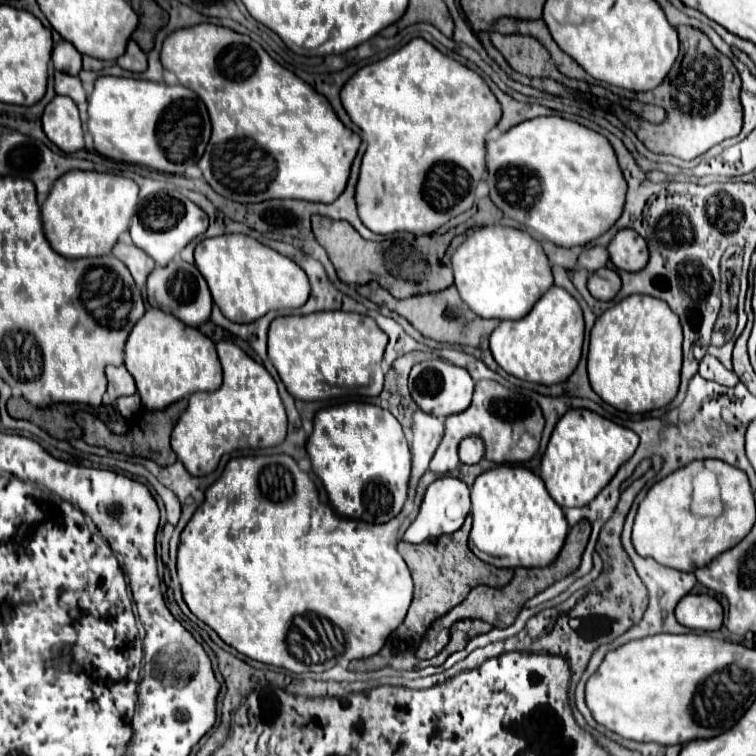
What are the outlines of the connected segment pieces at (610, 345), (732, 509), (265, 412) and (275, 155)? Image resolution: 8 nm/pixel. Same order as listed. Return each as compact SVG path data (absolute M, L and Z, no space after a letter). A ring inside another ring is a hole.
M631 295L607 309L591 331L587 371L593 391L625 413L647 413L673 401L681 379L683 331L679 317L661 299Z
M703 459L673 471L647 491L647 497L641 501L635 517L633 545L641 557L651 557L661 565L679 571L695 571L711 563L723 551L735 547L751 531L753 523L755 523L755 501L747 475L737 467L727 465L725 461ZM701 469L709 469L717 477L709 471L699 473ZM719 489L721 489L721 501L719 501ZM691 495L693 495L693 511L699 515L691 511Z
M217 343L217 353L223 367L223 385L213 393L193 393L189 407L179 417L171 433L171 447L191 475L209 475L225 453L245 447L273 447L287 435L285 407L269 371L235 343Z
M199 23L177 29L165 39L161 49L161 63L165 85L185 85L187 89L193 89L207 105L213 135L205 155L199 161L199 167L205 181L219 195L237 203L261 203L267 199L305 199L315 203L333 203L345 191L361 137L339 121L331 103L323 95L273 61L257 41L227 27Z

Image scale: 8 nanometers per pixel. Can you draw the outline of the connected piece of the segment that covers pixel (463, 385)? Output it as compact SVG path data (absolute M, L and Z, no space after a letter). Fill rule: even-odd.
M431 359L431 361L421 361L413 365L409 373L409 391L413 401L423 413L431 413L433 417L449 417L453 413L461 413L471 405L471 395L473 395L473 379L471 375L455 367L447 361L441 359Z

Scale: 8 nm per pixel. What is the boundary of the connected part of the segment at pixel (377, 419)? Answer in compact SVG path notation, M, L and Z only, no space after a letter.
M360 402L343 403L337 407L321 409L315 415L313 433L307 439L307 453L311 457L315 473L319 475L329 493L331 505L339 515L361 519L367 523L387 523L401 513L409 489L411 451L399 421L387 409L381 409L371 403L363 405Z

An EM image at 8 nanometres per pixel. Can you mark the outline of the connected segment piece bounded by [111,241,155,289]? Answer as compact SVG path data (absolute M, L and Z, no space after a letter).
M117 241L117 245L113 247L111 253L127 265L135 283L143 289L149 273L155 269L155 261L145 251L135 247L133 243L123 243L123 241Z

